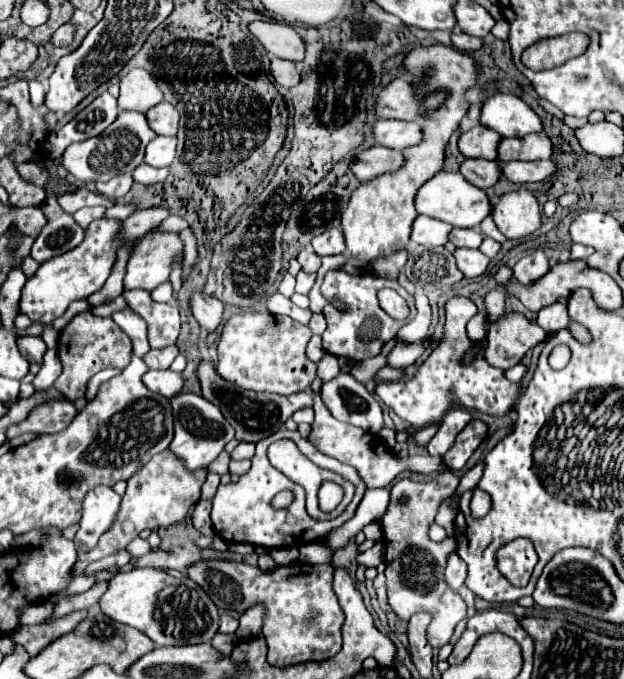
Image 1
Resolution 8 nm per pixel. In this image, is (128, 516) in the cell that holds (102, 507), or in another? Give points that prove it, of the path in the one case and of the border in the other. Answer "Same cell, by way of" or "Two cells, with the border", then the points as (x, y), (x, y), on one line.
Two cells, with the border (77, 553), (93, 550), (98, 545), (100, 538), (112, 529), (121, 506), (122, 497)

